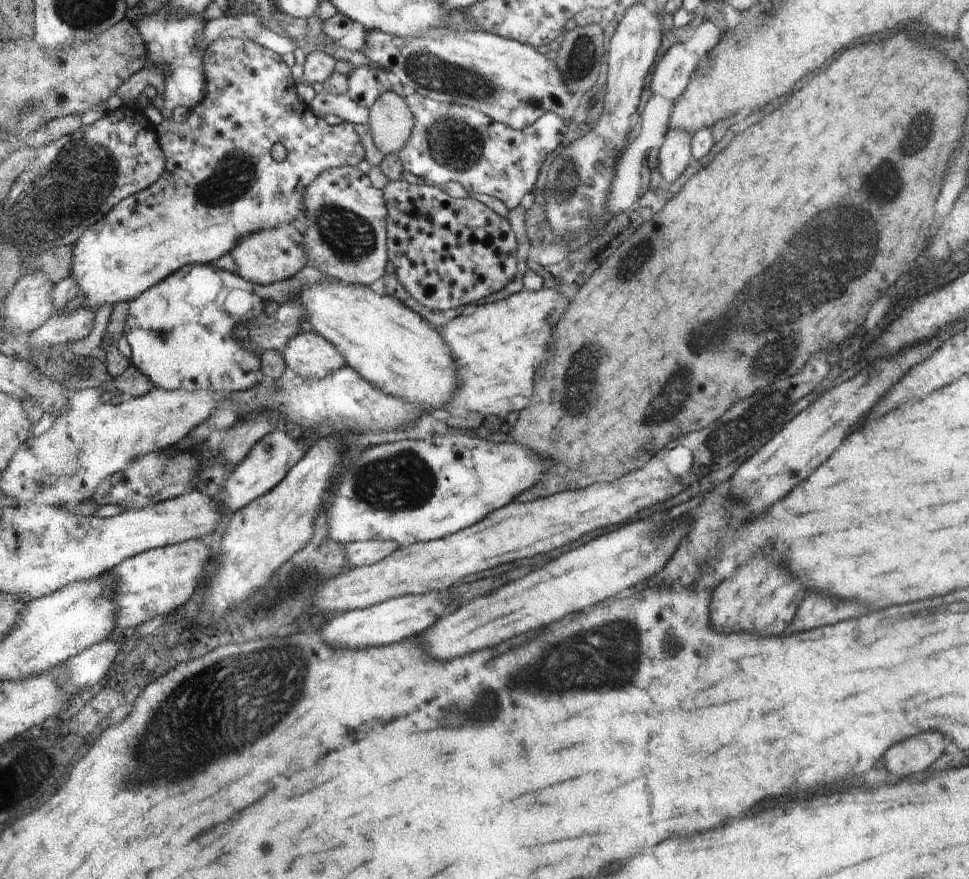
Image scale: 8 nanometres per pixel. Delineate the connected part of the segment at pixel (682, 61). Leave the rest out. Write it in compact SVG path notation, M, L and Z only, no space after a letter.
M685 44L673 45L660 58L658 67L652 72L652 94L676 101L684 94L688 80L698 64L699 57L692 50L686 50Z

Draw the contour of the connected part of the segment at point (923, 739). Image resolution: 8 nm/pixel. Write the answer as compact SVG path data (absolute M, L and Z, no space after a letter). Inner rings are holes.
M922 732L922 736L914 736L914 740L906 740L906 744L898 744L898 748L890 748L886 752L884 770L890 780L908 778L914 772L924 772L936 758L942 756L944 736L938 732Z

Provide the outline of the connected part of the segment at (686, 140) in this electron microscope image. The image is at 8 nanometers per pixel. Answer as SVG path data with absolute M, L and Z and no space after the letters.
M668 129L659 147L656 184L670 184L690 166L692 159L692 135L686 130Z

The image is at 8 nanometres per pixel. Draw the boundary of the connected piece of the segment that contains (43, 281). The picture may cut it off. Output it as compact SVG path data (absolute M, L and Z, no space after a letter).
M37 271L25 273L8 294L4 303L5 329L21 338L26 338L40 328L44 327L57 312L54 300L54 288L58 286L46 272Z

